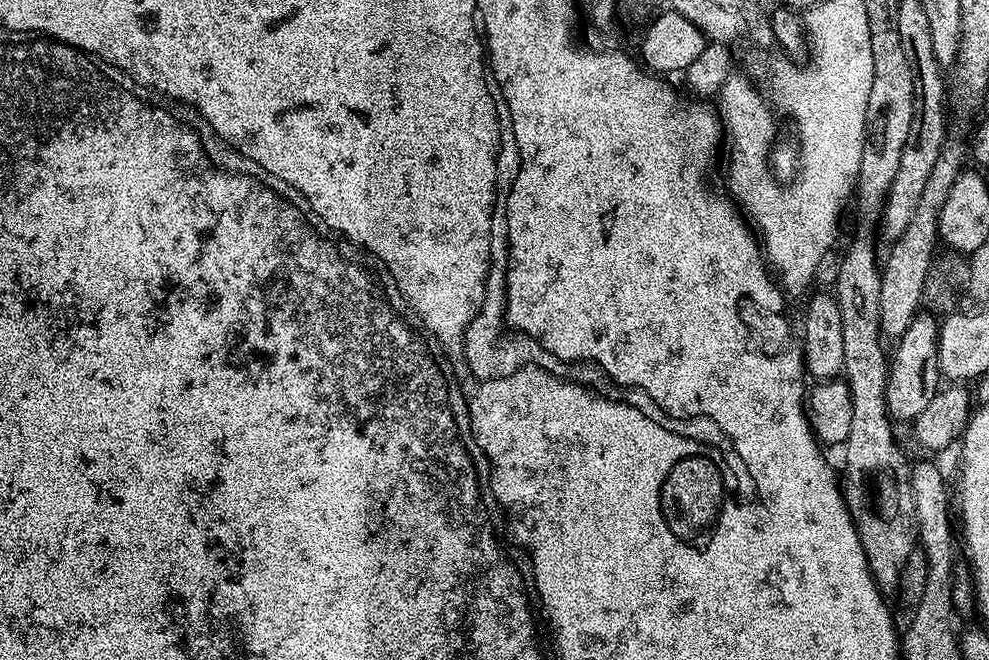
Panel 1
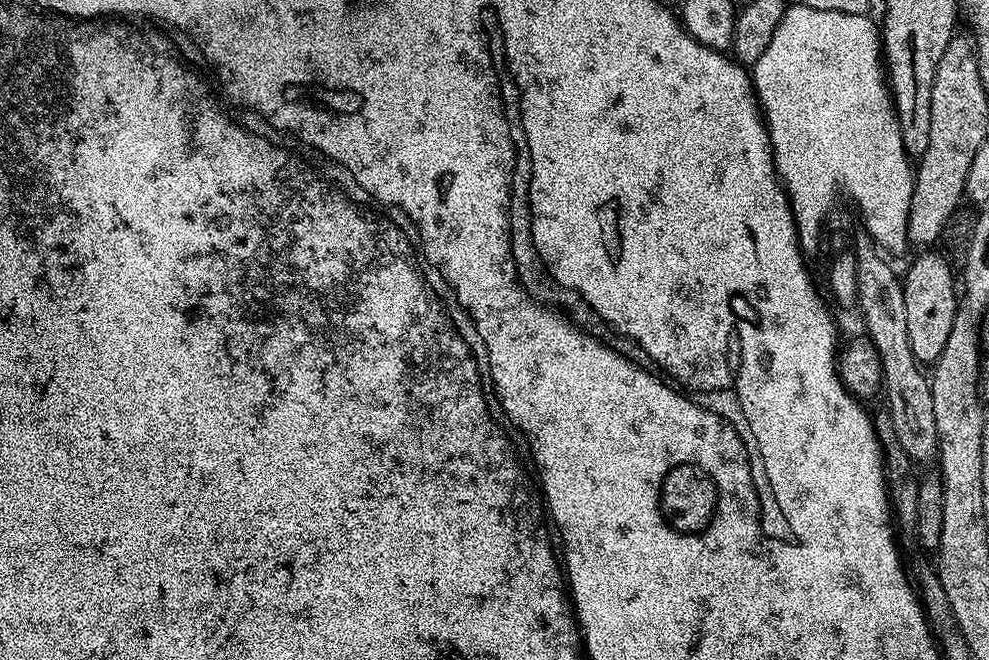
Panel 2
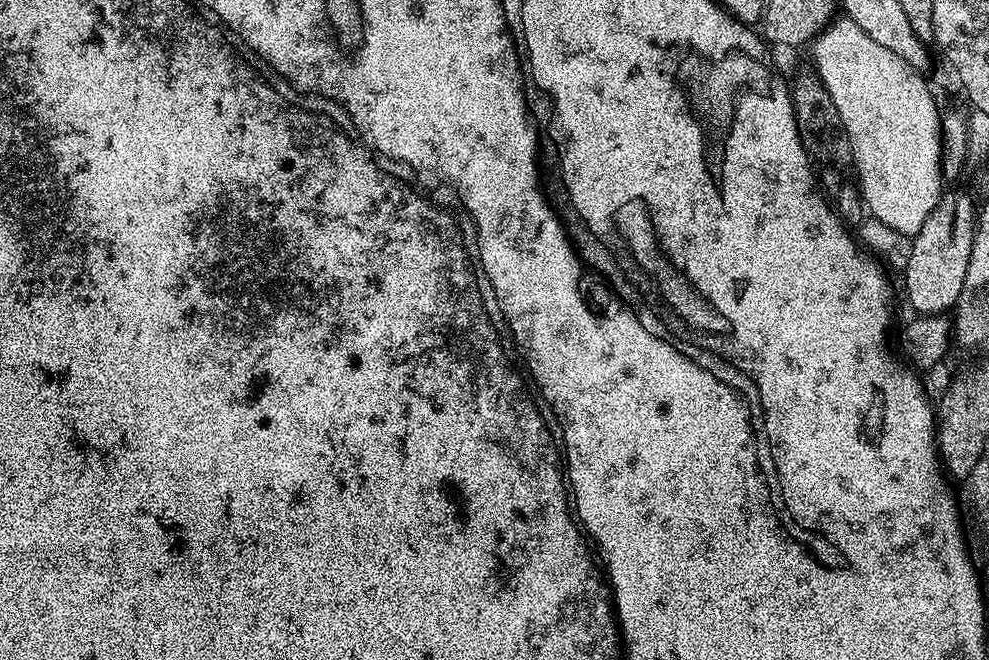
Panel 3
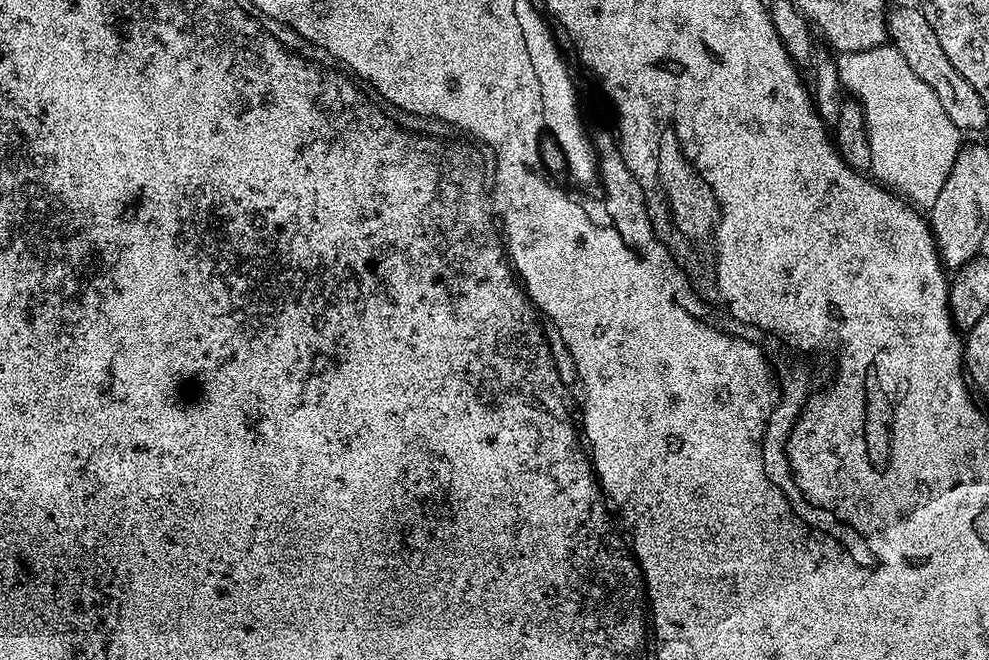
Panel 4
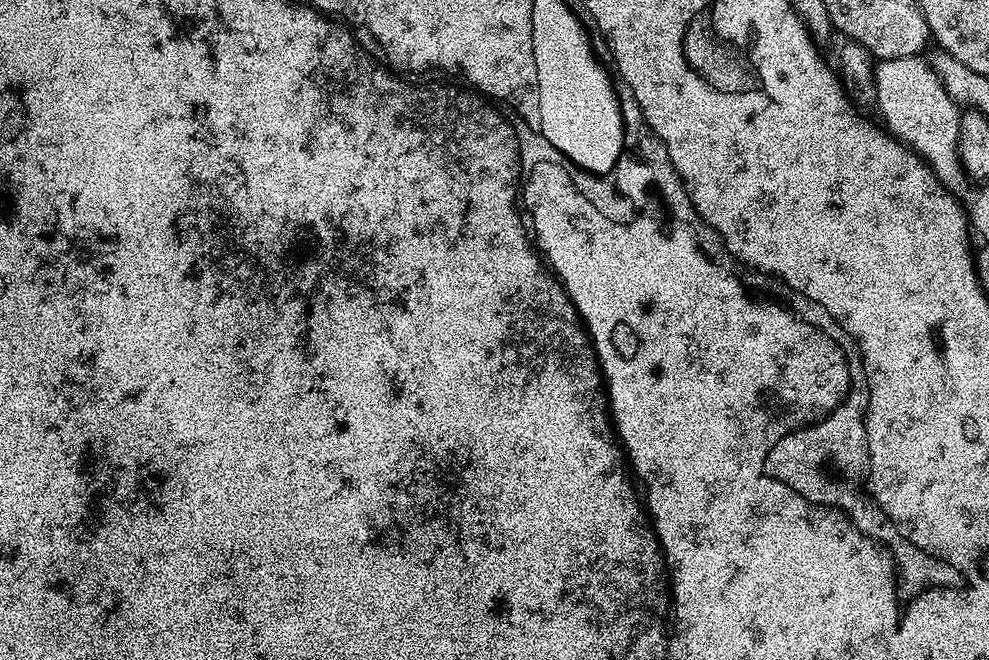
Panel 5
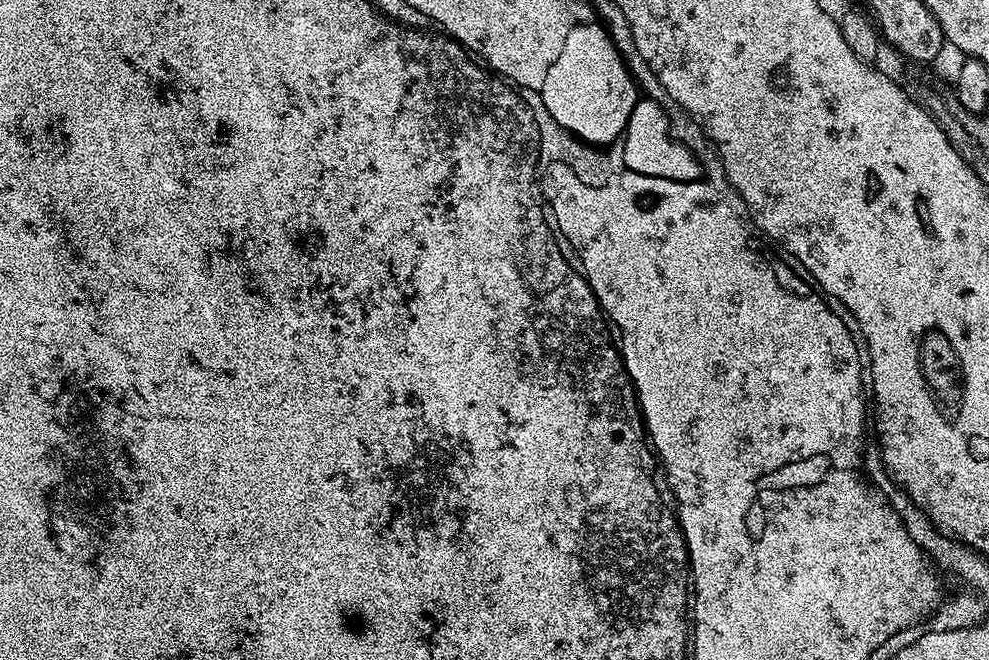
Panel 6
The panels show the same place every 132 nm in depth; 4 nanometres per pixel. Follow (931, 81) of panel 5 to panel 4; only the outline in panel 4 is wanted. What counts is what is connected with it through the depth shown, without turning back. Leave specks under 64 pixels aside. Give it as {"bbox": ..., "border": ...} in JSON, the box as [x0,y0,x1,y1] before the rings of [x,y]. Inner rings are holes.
{"bbox":[837,43,948,210],"border":[[[891,43],[879,44],[877,48],[845,52],[837,59],[841,85],[848,88],[853,97],[860,102],[865,112],[866,130],[869,134],[871,175],[885,188],[904,197],[921,210],[931,209],[934,198],[938,198],[940,186],[940,124],[948,124],[946,110],[938,103],[934,90],[910,70],[906,58]]]}

